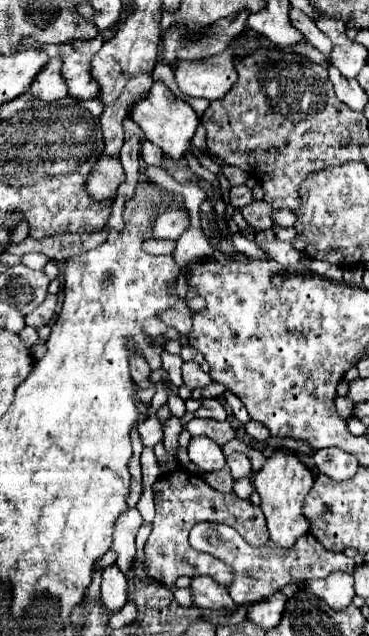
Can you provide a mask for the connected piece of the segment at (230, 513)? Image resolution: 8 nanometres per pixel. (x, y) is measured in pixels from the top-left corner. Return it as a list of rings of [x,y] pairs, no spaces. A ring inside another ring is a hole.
[[[179,467],[175,471],[161,475],[153,483],[153,495],[155,495],[157,515],[153,519],[153,531],[145,543],[143,563],[147,567],[149,577],[167,585],[167,587],[173,587],[177,577],[181,577],[181,575],[187,575],[187,577],[209,575],[225,587],[231,585],[233,571],[229,569],[229,565],[225,565],[223,561],[219,561],[207,553],[193,551],[193,547],[189,545],[189,531],[199,521],[227,523],[249,545],[265,545],[269,541],[267,523],[265,523],[261,507],[253,507],[247,499],[239,499],[233,493],[225,495],[225,493],[211,489],[199,475],[187,471],[185,467]]]

